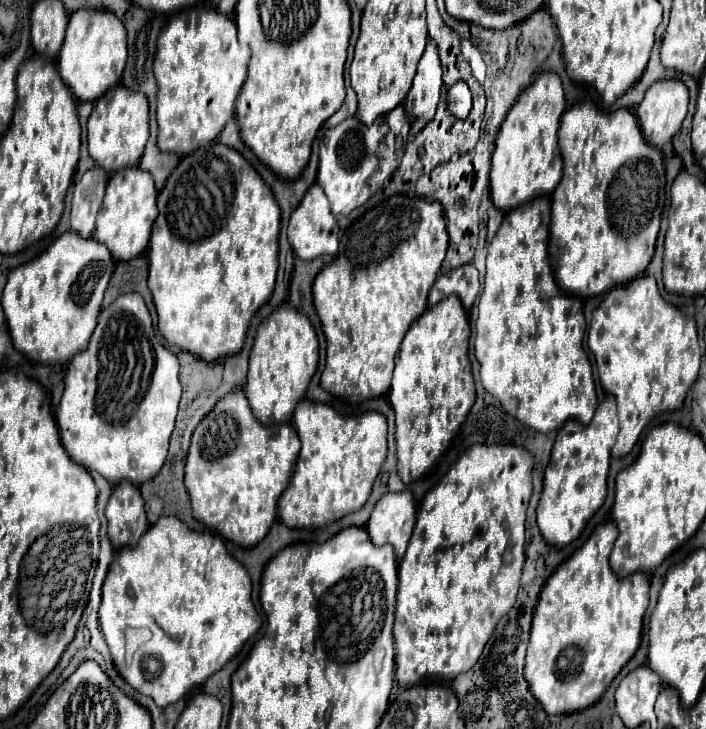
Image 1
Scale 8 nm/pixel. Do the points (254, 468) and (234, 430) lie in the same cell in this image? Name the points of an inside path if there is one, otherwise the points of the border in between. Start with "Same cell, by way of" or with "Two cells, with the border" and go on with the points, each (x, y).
Same cell, by way of (249, 458)

